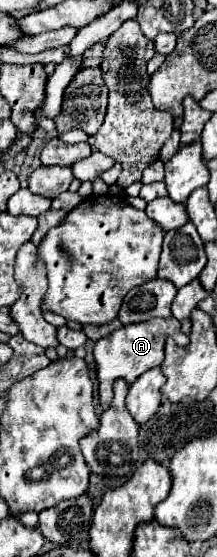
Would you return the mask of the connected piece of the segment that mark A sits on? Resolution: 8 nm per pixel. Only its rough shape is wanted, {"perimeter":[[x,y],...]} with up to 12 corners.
{"perimeter":[[177,319],[123,325],[95,343],[99,405],[113,381],[133,383],[165,359],[189,345]]}

